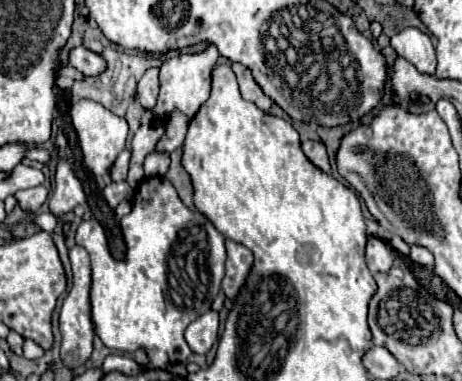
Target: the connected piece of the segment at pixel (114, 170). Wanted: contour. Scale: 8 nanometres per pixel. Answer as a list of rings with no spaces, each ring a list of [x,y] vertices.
[[[129,149],[121,151],[121,155],[117,157],[117,161],[111,165],[111,181],[123,181],[127,177],[127,167],[129,167]]]

